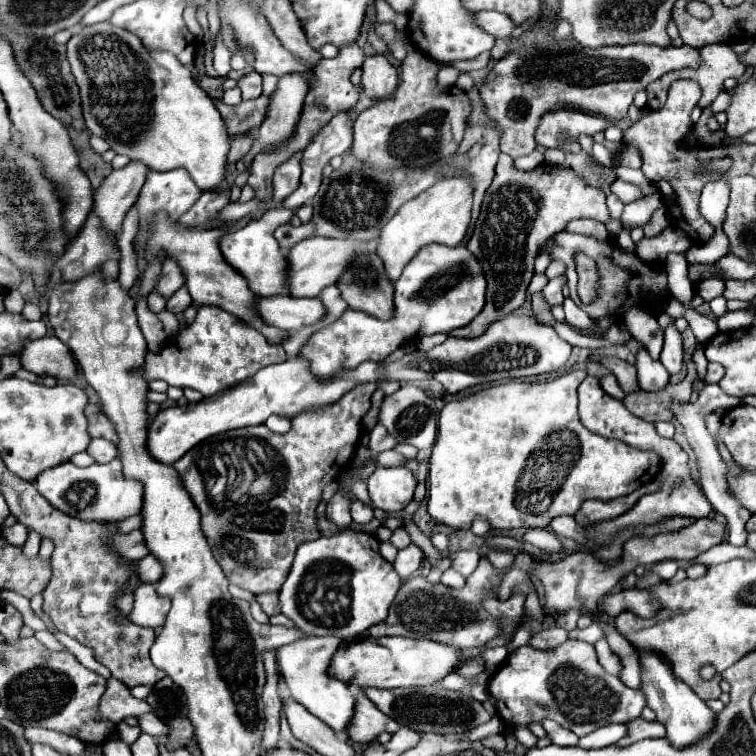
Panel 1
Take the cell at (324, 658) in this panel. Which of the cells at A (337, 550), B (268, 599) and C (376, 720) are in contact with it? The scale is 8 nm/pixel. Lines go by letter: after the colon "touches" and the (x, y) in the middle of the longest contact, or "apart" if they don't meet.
A: touches (327, 635)
B: apart
C: touches (352, 716)

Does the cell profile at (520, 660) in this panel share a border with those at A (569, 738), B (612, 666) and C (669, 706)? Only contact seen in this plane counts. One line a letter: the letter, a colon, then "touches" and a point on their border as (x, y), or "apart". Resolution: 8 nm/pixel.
A: touches (560, 725)
B: touches (601, 664)
C: touches (644, 696)

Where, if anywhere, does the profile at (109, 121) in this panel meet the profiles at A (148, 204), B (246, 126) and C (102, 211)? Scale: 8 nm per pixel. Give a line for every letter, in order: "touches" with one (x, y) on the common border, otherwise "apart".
A: touches (181, 168)
B: touches (223, 120)
C: touches (141, 163)

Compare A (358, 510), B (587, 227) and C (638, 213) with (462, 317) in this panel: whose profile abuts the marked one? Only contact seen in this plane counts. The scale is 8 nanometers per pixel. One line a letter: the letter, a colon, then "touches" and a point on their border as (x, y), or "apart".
A: apart
B: apart
C: apart

